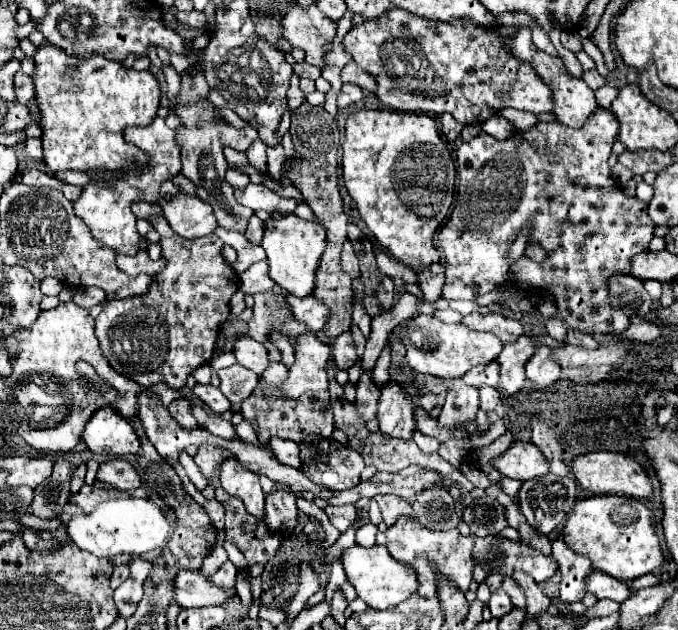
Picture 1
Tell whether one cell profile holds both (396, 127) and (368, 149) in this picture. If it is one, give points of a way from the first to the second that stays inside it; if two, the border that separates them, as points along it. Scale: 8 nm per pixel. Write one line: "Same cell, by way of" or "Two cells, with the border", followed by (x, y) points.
Same cell, by way of (378, 132)

